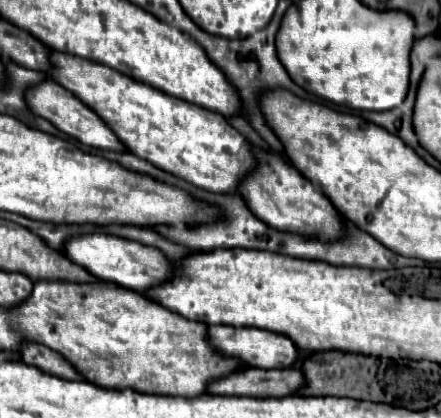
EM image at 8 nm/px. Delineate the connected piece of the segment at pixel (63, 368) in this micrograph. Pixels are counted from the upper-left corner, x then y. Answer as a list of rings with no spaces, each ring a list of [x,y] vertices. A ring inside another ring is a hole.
[[[27,344],[21,350],[21,360],[31,362],[31,366],[39,366],[41,370],[47,370],[47,374],[59,374],[59,378],[71,378],[71,380],[81,380],[83,374],[67,362],[59,352],[53,352],[47,346],[33,346]]]

